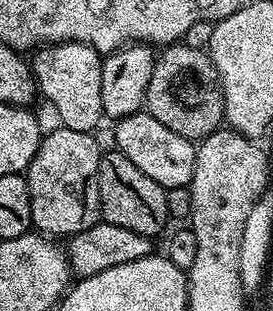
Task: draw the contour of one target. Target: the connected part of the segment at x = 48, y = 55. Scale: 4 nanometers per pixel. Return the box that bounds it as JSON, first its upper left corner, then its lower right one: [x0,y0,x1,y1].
[29,43,103,132]

